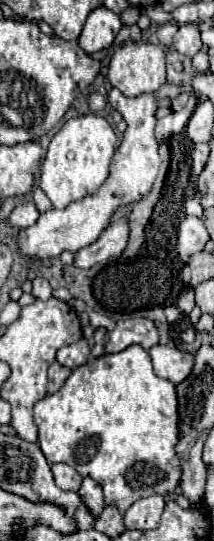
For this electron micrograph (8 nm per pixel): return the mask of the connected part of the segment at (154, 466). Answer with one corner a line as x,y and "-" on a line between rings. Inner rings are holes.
141,345
119,353
107,353
91,363
73,369
65,385
35,405
39,445
49,463
69,463
83,477
93,477
105,489
107,505
127,511
137,499
155,493
169,495
181,481
181,463
175,451
179,443
179,403
175,383
153,373
151,357

